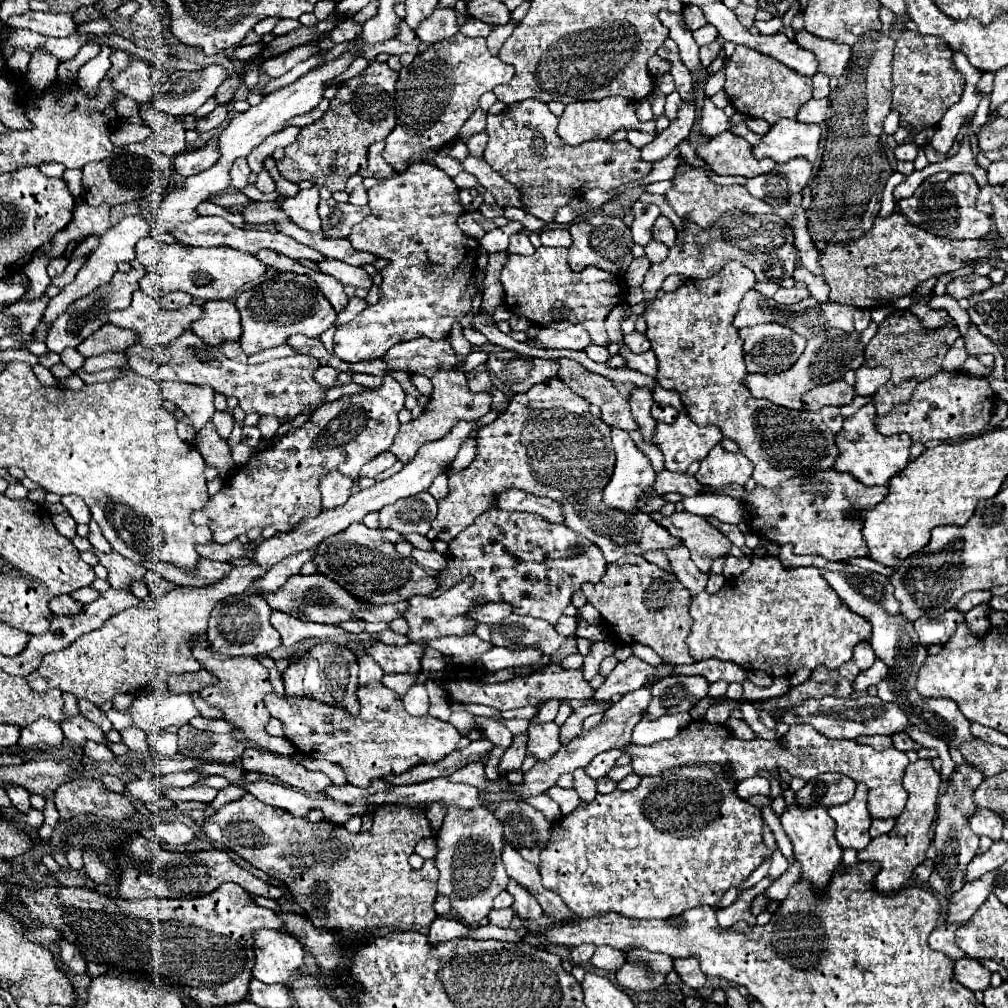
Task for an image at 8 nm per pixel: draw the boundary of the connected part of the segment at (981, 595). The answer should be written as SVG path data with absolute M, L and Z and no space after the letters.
M970 592L970 594L966 594L966 596L960 600L960 604L956 604L956 610L968 612L970 608L974 608L974 606L978 606L978 604L982 604L982 602L990 602L992 598L994 598L992 592Z

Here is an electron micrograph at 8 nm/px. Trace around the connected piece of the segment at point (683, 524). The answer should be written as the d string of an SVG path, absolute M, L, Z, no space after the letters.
M684 510L684 512L674 512L668 518L654 512L652 518L688 546L692 562L702 572L710 572L710 566L716 558L730 554L732 542L728 540L728 536L722 534L718 528L710 526L702 516Z

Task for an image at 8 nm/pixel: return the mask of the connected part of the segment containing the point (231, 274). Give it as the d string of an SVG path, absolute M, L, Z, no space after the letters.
M182 242L156 246L158 248L154 254L142 254L142 250L136 252L138 262L146 268L146 274L140 280L140 288L156 298L162 298L170 292L186 292L202 300L230 300L246 282L256 280L266 272L266 266L258 258L248 252L232 250L230 246L200 248Z

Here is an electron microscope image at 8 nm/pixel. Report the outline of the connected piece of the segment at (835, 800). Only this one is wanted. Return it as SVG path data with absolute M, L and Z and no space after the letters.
M820 774L806 782L806 786L796 792L796 802L800 808L812 808L812 806L840 806L842 802L848 802L856 790L856 782L844 774Z

